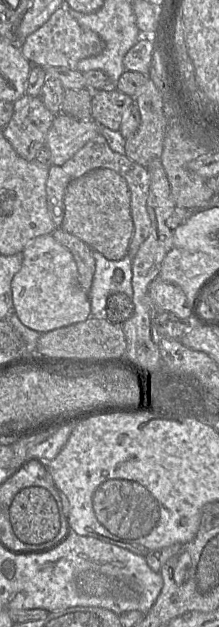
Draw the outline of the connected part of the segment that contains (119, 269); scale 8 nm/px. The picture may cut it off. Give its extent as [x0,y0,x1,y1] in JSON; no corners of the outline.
[88,250,132,319]

